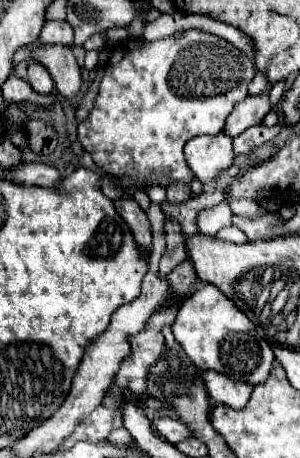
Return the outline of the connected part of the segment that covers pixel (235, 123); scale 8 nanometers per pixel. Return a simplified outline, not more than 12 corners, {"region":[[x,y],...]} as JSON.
{"region":[[268,92],[248,96],[228,116],[224,134],[240,136],[270,112]]}

